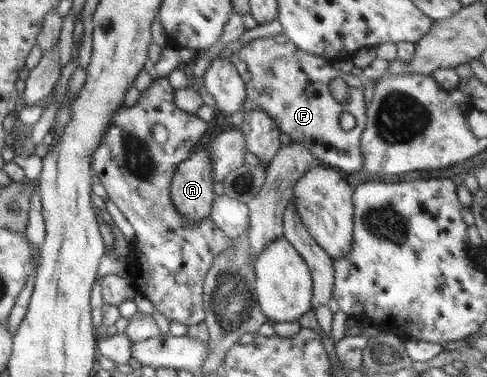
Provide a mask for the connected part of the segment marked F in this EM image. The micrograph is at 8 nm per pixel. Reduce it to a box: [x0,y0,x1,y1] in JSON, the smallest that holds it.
[228,33,367,174]

